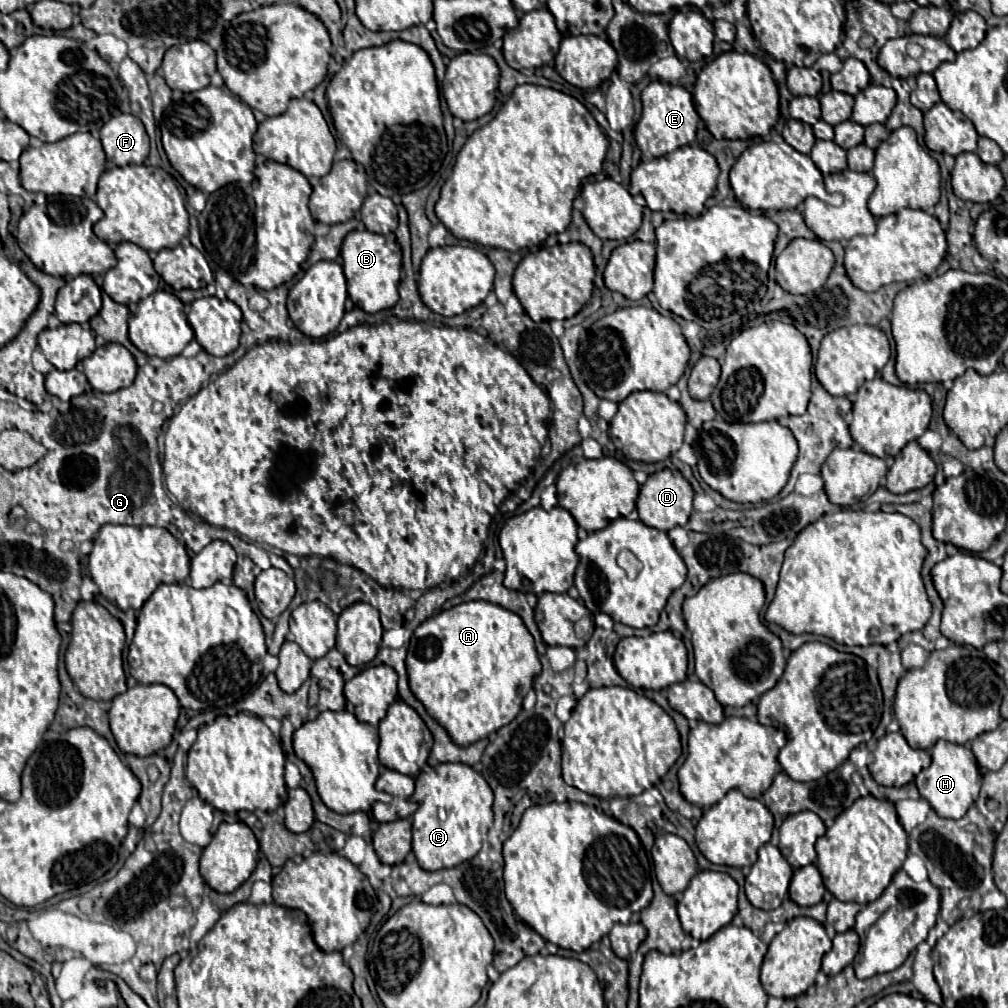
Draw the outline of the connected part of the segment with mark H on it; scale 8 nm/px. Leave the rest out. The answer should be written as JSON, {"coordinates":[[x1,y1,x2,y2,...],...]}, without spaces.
{"coordinates":[[939,740,931,748,931,766,921,770,915,778,915,784,919,788,919,794,929,802,929,806,941,816,941,818,961,818,969,806,977,800,979,788,981,788,981,774,975,762,973,752,967,746,951,744,947,740]]}

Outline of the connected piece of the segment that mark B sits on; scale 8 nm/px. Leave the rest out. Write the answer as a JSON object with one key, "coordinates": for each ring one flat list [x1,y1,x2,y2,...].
{"coordinates":[[369,230,349,232,341,246,341,258,347,278,347,292,357,308,375,314,397,304,399,300,397,286,401,280,401,252,391,250,383,234,373,234]]}

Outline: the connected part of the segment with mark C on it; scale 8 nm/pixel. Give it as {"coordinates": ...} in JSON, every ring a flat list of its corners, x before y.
{"coordinates":[[437,764,437,766,423,766,419,776,415,778,415,802,419,808,413,814,413,854,421,868,425,870,441,870,453,868,465,860,471,860,483,844,483,836,493,824,493,790,485,782,485,778,475,772,467,764]]}

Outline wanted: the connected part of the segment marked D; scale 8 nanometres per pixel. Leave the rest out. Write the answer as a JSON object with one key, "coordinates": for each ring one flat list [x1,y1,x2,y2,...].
{"coordinates":[[663,468,647,478,647,482,639,490,637,498,637,512,639,520,647,526,653,526,657,530,671,530,673,526,685,526,691,512,693,512,693,488,691,484,681,476,679,470]]}

